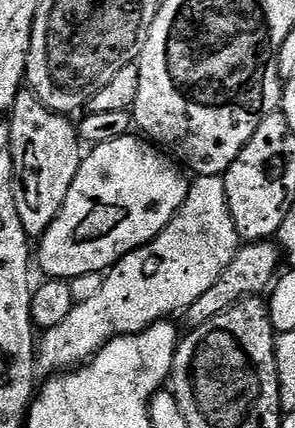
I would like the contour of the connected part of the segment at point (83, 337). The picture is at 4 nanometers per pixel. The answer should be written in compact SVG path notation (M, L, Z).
M197 175L189 182L188 192L178 209L178 213L168 222L166 229L158 233L146 245L142 245L129 255L123 255L113 267L108 268L102 281L102 289L90 297L90 301L78 303L73 307L70 317L54 329L43 332L38 343L38 367L44 373L63 373L85 364L89 357L96 354L104 344L120 335L137 335L152 323L161 322L172 314L188 310L218 277L236 252L240 250L242 240L236 232L230 209L226 202L224 180L219 175Z

